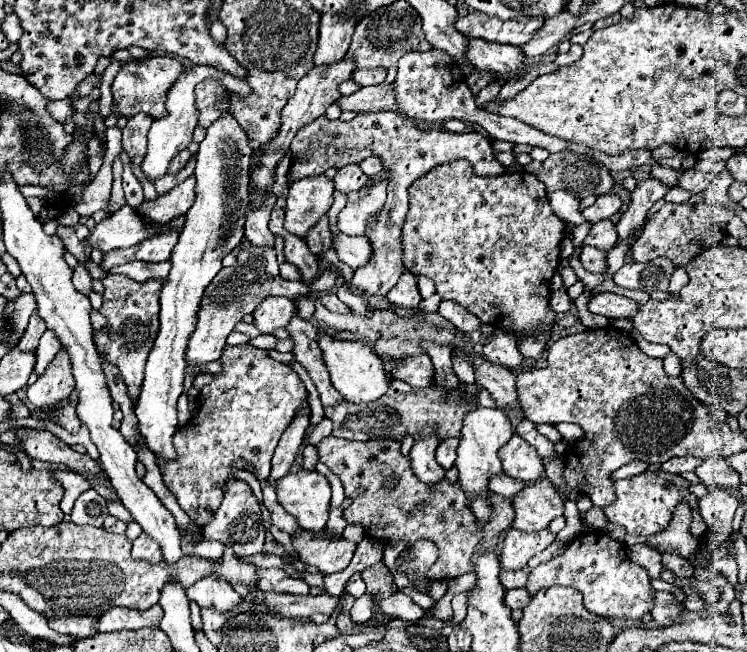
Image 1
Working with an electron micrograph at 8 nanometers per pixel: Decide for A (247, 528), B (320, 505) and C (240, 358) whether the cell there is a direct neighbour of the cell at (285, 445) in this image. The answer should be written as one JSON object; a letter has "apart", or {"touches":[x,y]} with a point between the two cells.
{"A":"apart","B":{"touches":[280,478]},"C":{"touches":[280,439]}}

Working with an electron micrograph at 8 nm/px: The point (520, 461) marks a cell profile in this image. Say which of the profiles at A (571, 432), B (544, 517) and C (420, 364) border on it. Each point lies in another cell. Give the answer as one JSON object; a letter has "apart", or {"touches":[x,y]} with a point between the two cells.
{"A":"apart","B":{"touches":[535,481]},"C":"apart"}

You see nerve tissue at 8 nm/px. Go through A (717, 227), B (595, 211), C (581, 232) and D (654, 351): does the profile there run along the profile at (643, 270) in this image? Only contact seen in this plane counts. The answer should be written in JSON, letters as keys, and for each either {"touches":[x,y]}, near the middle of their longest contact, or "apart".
{"A":{"touches":[657,257]},"B":"apart","C":"apart","D":"apart"}

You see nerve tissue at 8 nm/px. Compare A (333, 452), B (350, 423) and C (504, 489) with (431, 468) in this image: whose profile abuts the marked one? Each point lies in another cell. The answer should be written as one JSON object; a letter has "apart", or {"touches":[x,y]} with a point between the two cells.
{"A":{"touches":[418,478]},"B":{"touches":[433,432]},"C":"apart"}

